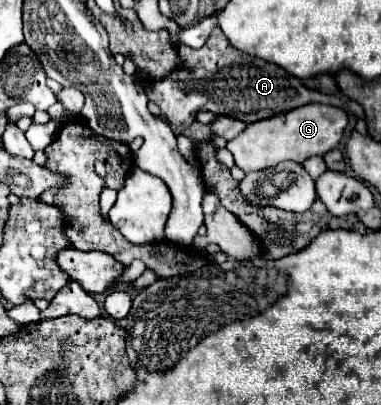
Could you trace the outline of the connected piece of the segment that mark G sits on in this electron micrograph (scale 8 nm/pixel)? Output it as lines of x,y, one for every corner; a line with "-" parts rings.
310,103
288,113
274,115
270,119
262,119
258,123
248,125
236,139
228,143
228,151
234,155
236,165
244,171
262,171
268,167
278,165
280,161
296,161
304,163
312,155
326,155
328,151
336,149
344,137
344,129
348,125
348,115
344,109
332,105

